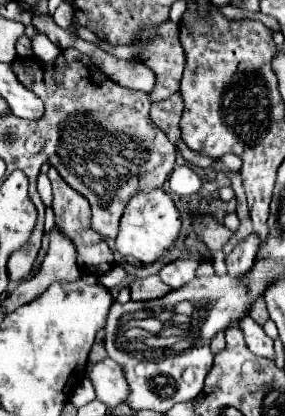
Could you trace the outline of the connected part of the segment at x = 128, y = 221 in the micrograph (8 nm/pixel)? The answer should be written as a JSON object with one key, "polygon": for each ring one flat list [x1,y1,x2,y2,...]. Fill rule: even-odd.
{"polygon":[[157,187,149,193,137,191,129,199,125,213,121,217,119,235,115,239,115,249,125,257,131,255,143,263,155,263,163,257,165,251,175,247,179,239,179,231,181,231,181,215,163,187]]}

